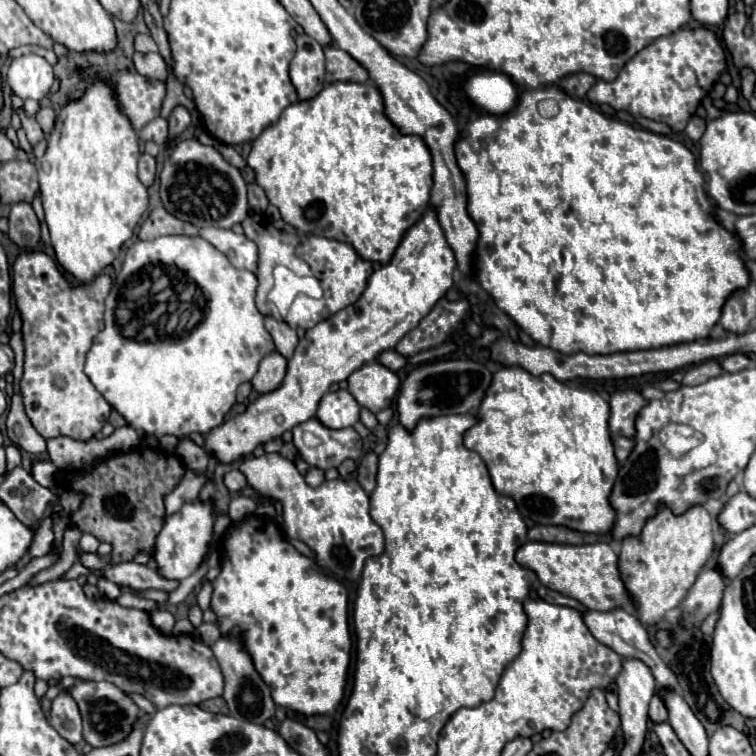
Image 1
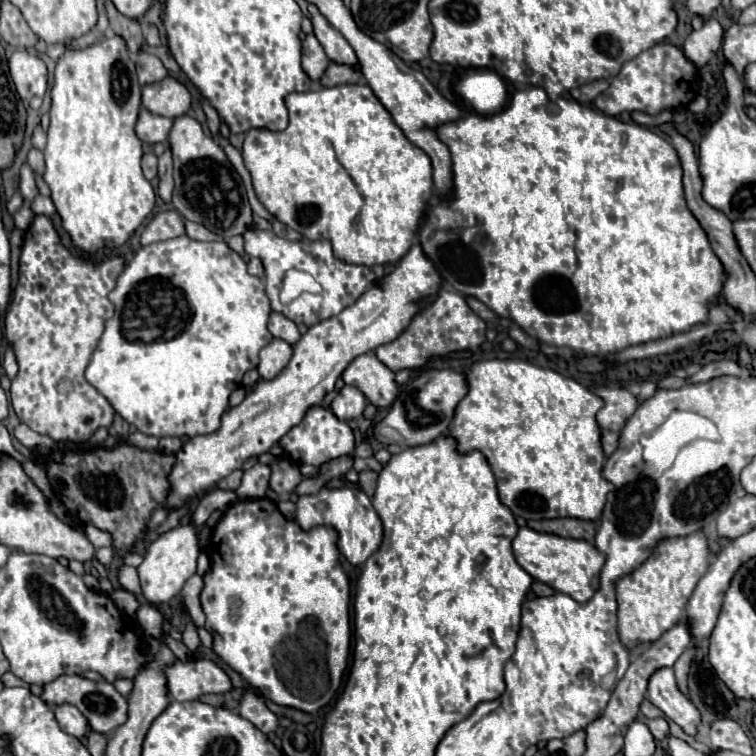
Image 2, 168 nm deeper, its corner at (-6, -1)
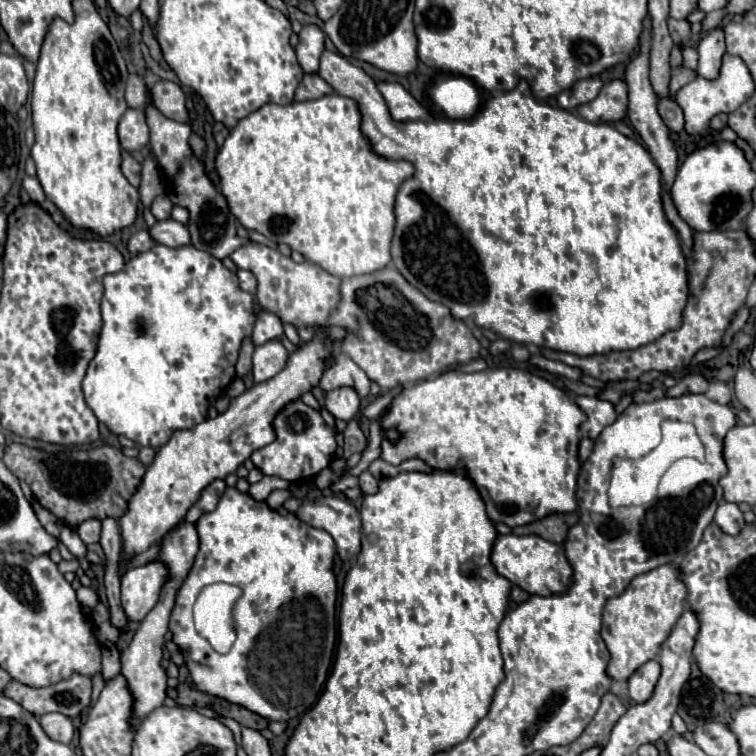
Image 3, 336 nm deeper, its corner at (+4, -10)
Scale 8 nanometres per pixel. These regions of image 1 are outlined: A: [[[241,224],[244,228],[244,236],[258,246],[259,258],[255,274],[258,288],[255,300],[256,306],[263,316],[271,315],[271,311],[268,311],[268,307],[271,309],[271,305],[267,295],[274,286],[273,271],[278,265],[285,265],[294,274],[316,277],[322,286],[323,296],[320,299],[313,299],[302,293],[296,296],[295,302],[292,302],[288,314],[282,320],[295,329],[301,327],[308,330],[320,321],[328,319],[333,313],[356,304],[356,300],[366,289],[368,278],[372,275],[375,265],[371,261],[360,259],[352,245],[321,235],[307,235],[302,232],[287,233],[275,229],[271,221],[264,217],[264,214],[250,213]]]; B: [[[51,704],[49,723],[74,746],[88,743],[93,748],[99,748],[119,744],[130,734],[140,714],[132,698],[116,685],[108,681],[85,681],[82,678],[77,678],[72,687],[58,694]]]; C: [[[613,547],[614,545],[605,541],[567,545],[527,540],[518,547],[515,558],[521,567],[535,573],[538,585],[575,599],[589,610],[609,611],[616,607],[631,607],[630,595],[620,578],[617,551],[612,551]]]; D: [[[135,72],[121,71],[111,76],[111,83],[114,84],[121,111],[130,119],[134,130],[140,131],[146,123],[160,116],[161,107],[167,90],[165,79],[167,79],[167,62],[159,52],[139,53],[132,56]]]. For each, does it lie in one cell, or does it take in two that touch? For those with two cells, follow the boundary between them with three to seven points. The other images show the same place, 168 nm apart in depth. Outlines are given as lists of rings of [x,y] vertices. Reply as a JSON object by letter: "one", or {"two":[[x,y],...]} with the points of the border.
{"A":"one","B":{"two":[[65,692],[73,699],[79,710],[82,723],[82,739],[84,742]]},"C":"one","D":{"two":[[135,72],[150,79],[164,81]]}}

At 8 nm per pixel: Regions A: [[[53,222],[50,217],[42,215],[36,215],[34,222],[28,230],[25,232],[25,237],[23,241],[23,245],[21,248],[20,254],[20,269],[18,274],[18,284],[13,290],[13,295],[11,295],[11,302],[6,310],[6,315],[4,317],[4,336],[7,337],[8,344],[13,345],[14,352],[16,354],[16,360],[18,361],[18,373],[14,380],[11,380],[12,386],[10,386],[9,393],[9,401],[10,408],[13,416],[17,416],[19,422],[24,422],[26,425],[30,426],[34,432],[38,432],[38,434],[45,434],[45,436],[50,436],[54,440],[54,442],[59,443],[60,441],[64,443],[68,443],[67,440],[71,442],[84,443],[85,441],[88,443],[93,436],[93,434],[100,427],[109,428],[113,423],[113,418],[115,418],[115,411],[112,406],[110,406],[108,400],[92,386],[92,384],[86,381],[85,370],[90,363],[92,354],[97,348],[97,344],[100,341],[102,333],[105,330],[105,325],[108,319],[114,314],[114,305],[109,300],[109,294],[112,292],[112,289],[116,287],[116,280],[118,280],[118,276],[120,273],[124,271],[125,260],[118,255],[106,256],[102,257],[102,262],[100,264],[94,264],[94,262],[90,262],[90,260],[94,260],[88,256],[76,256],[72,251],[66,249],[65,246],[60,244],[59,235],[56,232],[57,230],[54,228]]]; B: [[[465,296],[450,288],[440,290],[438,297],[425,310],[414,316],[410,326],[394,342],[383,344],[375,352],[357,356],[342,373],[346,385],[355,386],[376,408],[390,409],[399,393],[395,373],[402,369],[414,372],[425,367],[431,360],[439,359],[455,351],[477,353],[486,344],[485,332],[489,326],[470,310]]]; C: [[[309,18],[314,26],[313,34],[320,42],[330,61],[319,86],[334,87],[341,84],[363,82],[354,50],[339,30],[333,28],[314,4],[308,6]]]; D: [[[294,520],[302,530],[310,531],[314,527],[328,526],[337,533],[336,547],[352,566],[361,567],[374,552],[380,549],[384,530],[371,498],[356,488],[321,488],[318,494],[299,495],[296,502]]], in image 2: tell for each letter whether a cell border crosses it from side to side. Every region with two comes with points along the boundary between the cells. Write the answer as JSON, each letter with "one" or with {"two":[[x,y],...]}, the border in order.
{"A":"one","B":{"two":[[375,352],[375,355],[394,373]]},"C":{"two":[[331,61],[347,63],[358,69]]},"D":"one"}

